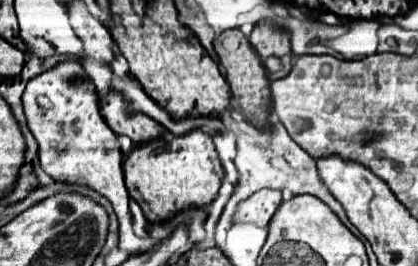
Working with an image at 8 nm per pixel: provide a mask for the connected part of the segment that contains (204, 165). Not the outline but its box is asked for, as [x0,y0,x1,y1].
[123,128,223,222]

